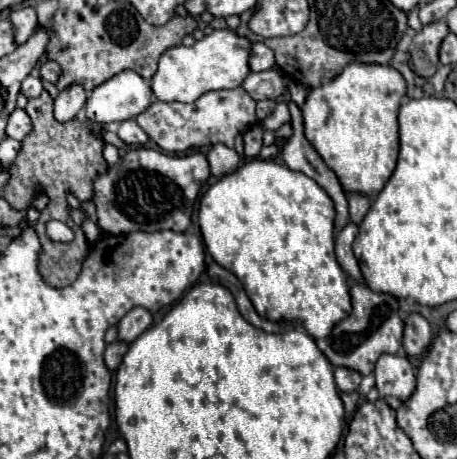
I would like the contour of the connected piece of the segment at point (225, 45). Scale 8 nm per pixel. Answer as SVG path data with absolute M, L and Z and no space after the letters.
M215 29L191 47L171 47L159 59L159 69L151 79L153 95L161 101L181 101L193 103L207 91L235 89L251 73L249 69L251 41L243 39L231 29Z

